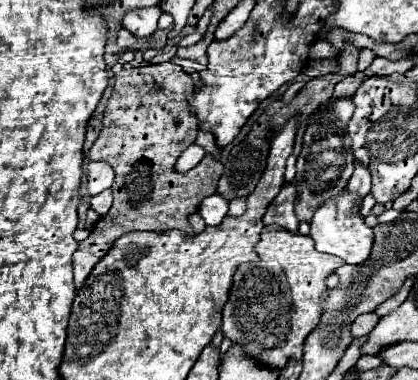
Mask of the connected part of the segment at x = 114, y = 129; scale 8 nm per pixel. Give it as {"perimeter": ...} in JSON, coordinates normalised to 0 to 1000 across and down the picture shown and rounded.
{"perimeter":[[[419,166],[304,176],[275,203],[275,234],[246,308],[246,339],[213,397],[218,424],[251,424],[275,445],[275,476],[266,492],[275,529],[266,555],[232,582],[218,618],[194,634],[179,661],[175,708],[184,766],[213,729],[213,713],[222,713],[227,692],[261,666],[261,650],[270,650],[285,618],[356,603],[376,613],[428,603],[447,618],[467,618],[443,561],[467,561],[490,518],[519,508],[533,429],[510,413],[486,413],[486,424],[452,455],[433,461],[419,450],[419,424],[467,376],[476,350],[471,308],[452,297],[447,255],[457,245],[462,208]]]}

